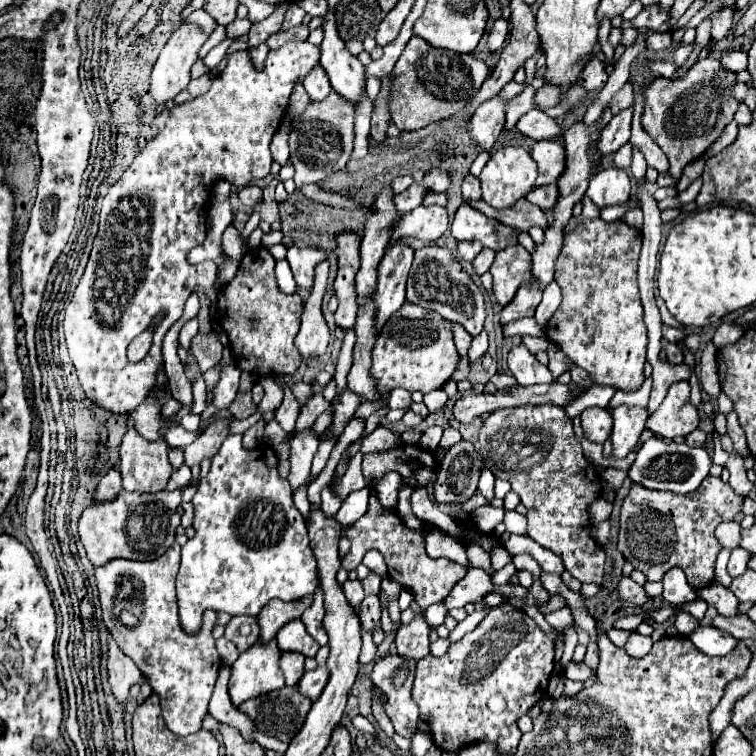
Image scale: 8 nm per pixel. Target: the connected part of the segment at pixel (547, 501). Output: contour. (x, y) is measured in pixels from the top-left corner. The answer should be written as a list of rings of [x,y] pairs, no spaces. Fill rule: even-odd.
[[[525,405],[493,411],[479,431],[479,455],[485,459],[485,467],[493,471],[495,477],[509,481],[513,491],[521,497],[521,503],[527,507],[527,535],[557,553],[575,579],[601,585],[605,577],[605,551],[597,551],[599,545],[591,537],[591,519],[587,513],[589,505],[601,495],[601,477],[597,475],[595,465],[585,459],[583,449],[575,439],[573,423],[565,411],[557,405]]]

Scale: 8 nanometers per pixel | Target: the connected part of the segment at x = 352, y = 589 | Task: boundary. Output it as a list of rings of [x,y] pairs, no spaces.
[[[347,579],[347,581],[343,583],[343,591],[345,591],[347,599],[349,599],[355,607],[357,607],[357,605],[361,603],[361,599],[365,597],[365,595],[363,595],[363,587],[361,587],[361,581],[359,581],[359,579],[355,579],[355,581]]]

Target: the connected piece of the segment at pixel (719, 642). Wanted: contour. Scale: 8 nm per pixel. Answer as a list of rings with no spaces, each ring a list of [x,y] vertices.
[[[699,627],[697,631],[693,631],[689,635],[689,639],[705,655],[727,655],[739,643],[739,639],[735,639],[733,635],[729,635],[717,627]]]

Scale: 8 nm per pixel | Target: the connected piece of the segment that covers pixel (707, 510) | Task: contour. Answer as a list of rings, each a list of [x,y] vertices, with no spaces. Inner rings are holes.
[[[709,477],[705,479],[707,487],[699,487],[693,491],[693,495],[673,495],[671,491],[651,491],[641,485],[633,485],[629,489],[629,495],[625,497],[621,505],[621,527],[619,527],[619,551],[623,553],[625,559],[631,561],[635,569],[639,569],[647,581],[659,581],[659,569],[661,569],[661,579],[665,575],[665,569],[671,567],[681,567],[687,575],[689,585],[695,591],[701,591],[709,587],[715,579],[715,559],[719,551],[723,549],[719,541],[715,539],[713,531],[719,523],[731,521],[739,511],[743,497],[735,495],[729,483],[723,483],[719,477]]]

